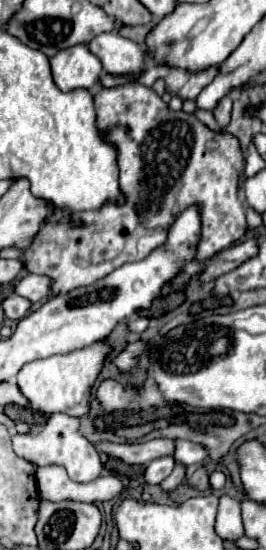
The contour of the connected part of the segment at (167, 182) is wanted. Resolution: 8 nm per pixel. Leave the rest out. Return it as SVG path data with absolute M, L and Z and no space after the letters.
M140 83L122 85L120 89L100 89L94 95L94 109L98 131L118 151L118 187L122 201L106 201L102 207L92 211L66 211L60 207L52 211L52 215L38 231L38 237L22 257L22 263L30 273L40 273L50 279L50 295L60 295L76 287L92 285L92 281L98 281L128 261L146 259L154 249L166 243L176 217L188 207L200 207L202 235L196 245L196 263L204 263L218 251L244 237L248 225L244 207L240 203L240 177L244 173L246 153L232 133L212 131L194 115L188 117L184 111L172 111L152 89Z

